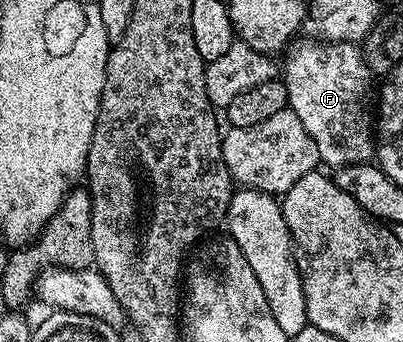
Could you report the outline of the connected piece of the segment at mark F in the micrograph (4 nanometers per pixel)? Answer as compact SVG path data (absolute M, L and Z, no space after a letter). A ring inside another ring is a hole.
M298 38L284 52L283 82L289 94L288 110L297 114L311 141L315 141L318 160L326 163L326 168L370 162L375 155L375 79L360 46L312 38Z

